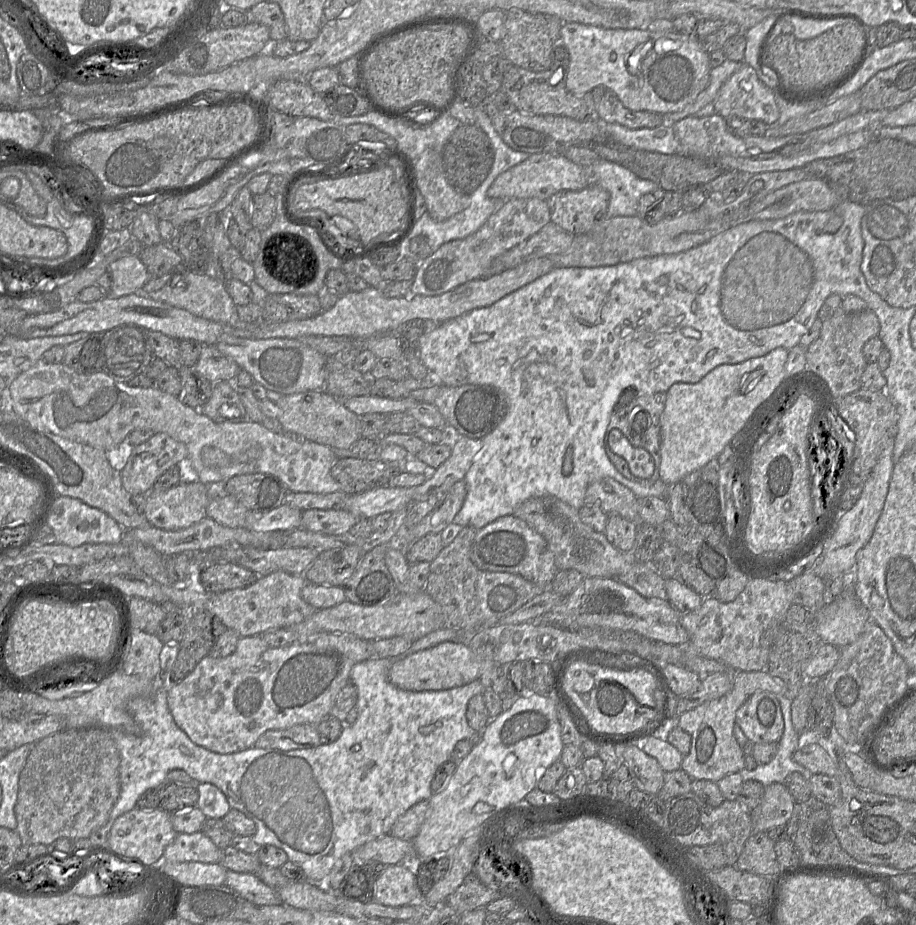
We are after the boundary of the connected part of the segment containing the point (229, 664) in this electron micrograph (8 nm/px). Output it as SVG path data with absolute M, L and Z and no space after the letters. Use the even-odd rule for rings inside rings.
M261 635L239 638L235 651L224 658L205 656L182 680L167 685L167 703L177 726L195 744L219 754L249 749L266 731L298 724L317 725L330 714L339 691L350 682L355 663L339 651L298 642L282 648L269 647Z

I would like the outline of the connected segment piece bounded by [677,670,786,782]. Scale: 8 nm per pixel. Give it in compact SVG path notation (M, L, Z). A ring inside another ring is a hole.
M766 670L736 672L733 688L727 694L718 699L707 701L677 718L677 726L691 736L691 748L683 758L681 769L692 780L717 782L723 777L740 772L745 768L743 747L739 745L734 736L734 725L738 708L757 690L784 695L786 684L782 679L771 676Z

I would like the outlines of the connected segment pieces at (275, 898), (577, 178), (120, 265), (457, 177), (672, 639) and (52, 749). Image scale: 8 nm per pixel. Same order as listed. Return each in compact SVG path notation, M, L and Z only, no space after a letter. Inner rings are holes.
M227 870L225 884L256 906L282 903L278 892L254 873Z
M532 154L523 162L500 174L488 189L488 196L495 200L516 198L539 198L548 201L562 191L578 191L591 182L585 167L580 166L561 154Z
M139 256L119 257L110 263L108 270L110 270L112 273L112 286L110 290L110 295L106 295L106 296L111 296L111 297L122 297L129 294L141 292L143 286L151 278L145 264L141 261Z
M460 124L442 149L442 170L448 183L460 193L471 194L487 177L494 150L487 134L476 124Z
M585 577L582 583L558 606L538 619L564 629L594 628L631 631L656 642L685 645L689 641L680 623L681 613L667 600L645 598L616 578Z
M89 730L85 732L57 732L47 736L33 744L32 750L27 757L25 765L20 773L18 782L18 796L14 808L17 821L16 831L19 834L23 845L44 844L50 845L61 837L70 840L89 838L93 831L103 826L109 819L110 812L120 795L120 753L114 739L108 730Z

